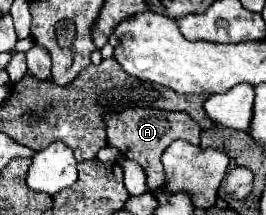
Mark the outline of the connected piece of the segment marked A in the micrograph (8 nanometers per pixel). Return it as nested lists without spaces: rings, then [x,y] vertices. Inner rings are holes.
[[[129,107],[119,113],[103,115],[103,121],[105,121],[109,145],[117,147],[127,159],[141,165],[141,169],[147,175],[149,189],[159,189],[163,185],[165,175],[163,175],[163,165],[159,161],[161,153],[175,139],[183,139],[183,141],[199,145],[199,137],[201,137],[201,127],[187,113],[171,113],[171,111],[159,111],[149,107]]]

